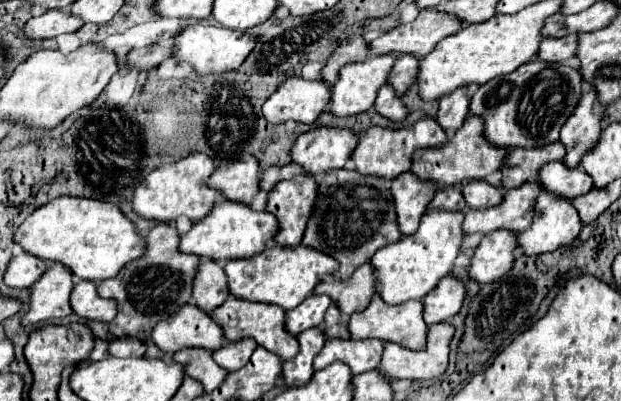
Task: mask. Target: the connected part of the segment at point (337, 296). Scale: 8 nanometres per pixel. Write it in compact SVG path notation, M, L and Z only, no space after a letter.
M367 262L347 280L325 280L315 288L315 294L327 294L343 314L353 314L365 310L371 296L375 294L377 272L373 264Z

